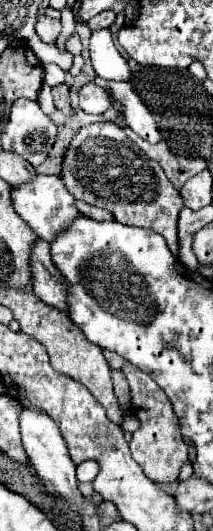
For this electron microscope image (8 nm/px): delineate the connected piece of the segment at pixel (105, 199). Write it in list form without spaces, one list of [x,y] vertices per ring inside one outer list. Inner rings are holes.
[[[92,123],[74,135],[64,155],[62,179],[76,199],[112,211],[118,223],[146,227],[160,233],[172,253],[178,255],[176,221],[180,209],[184,207],[182,197],[162,171],[160,163],[146,157],[144,151],[138,149],[138,145],[132,143],[116,123]]]

